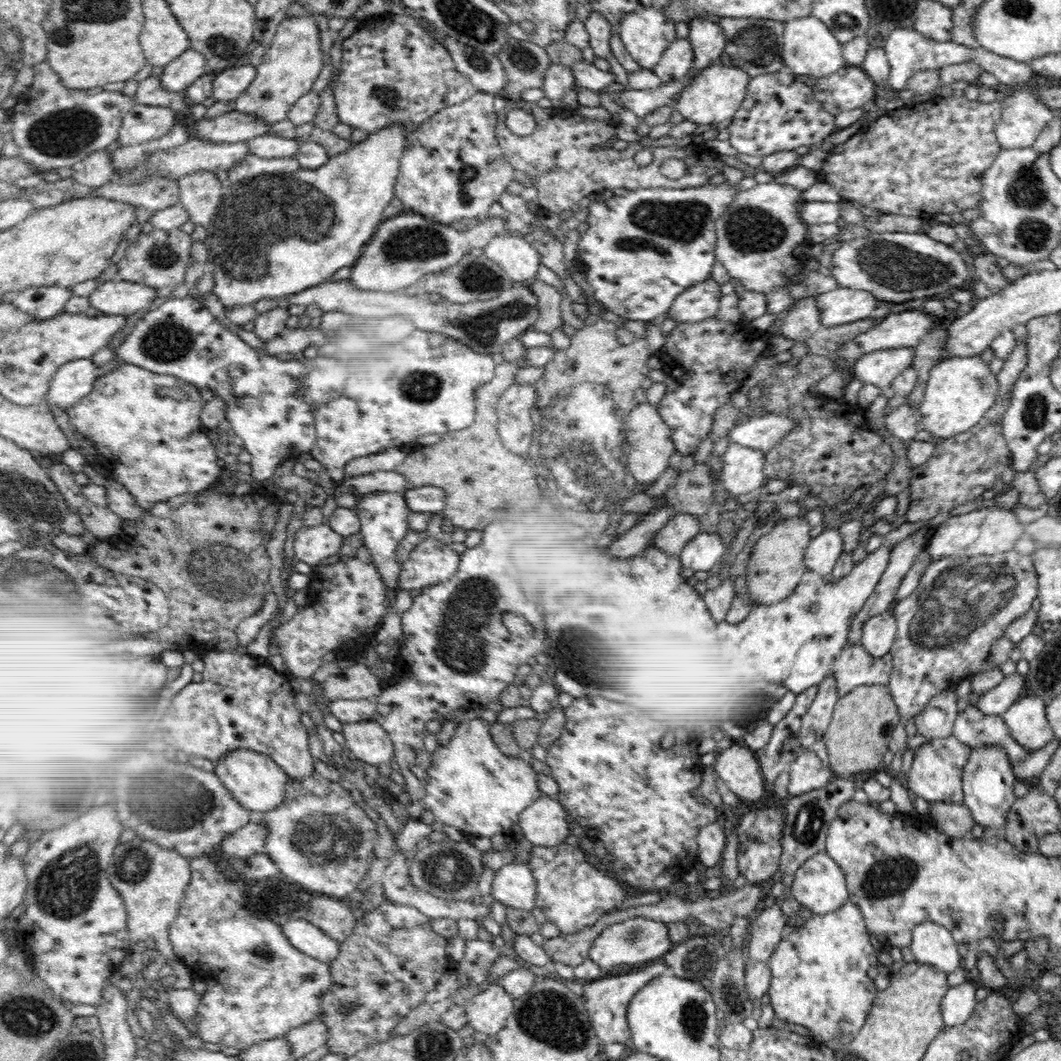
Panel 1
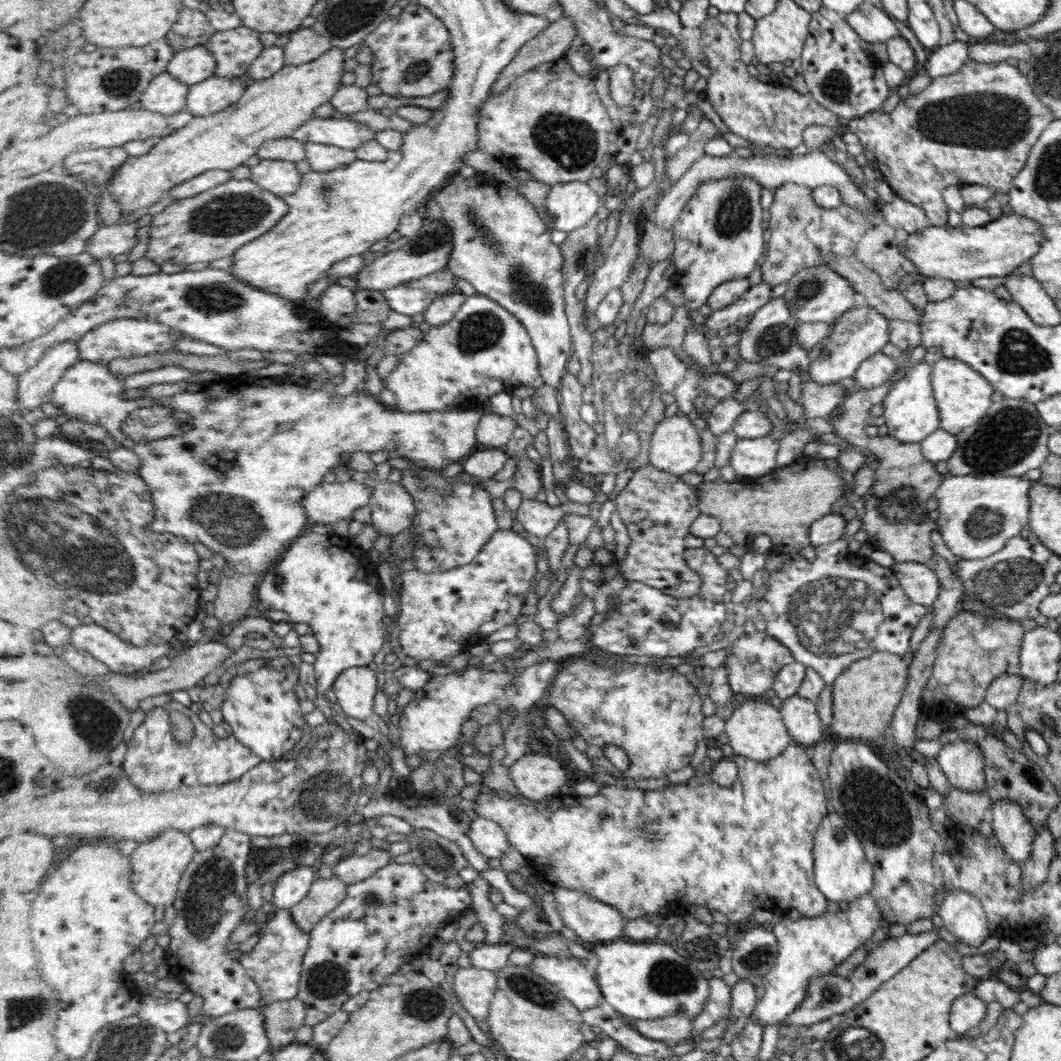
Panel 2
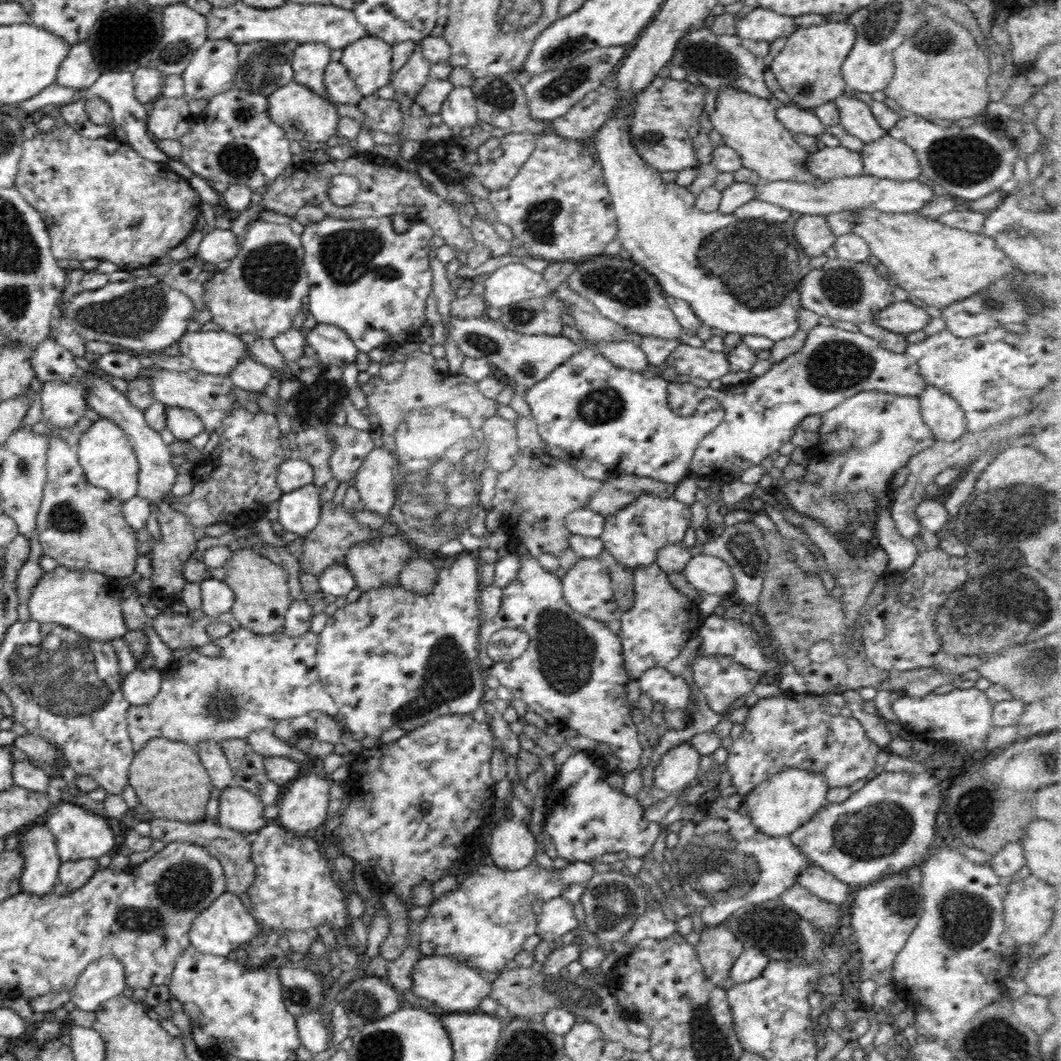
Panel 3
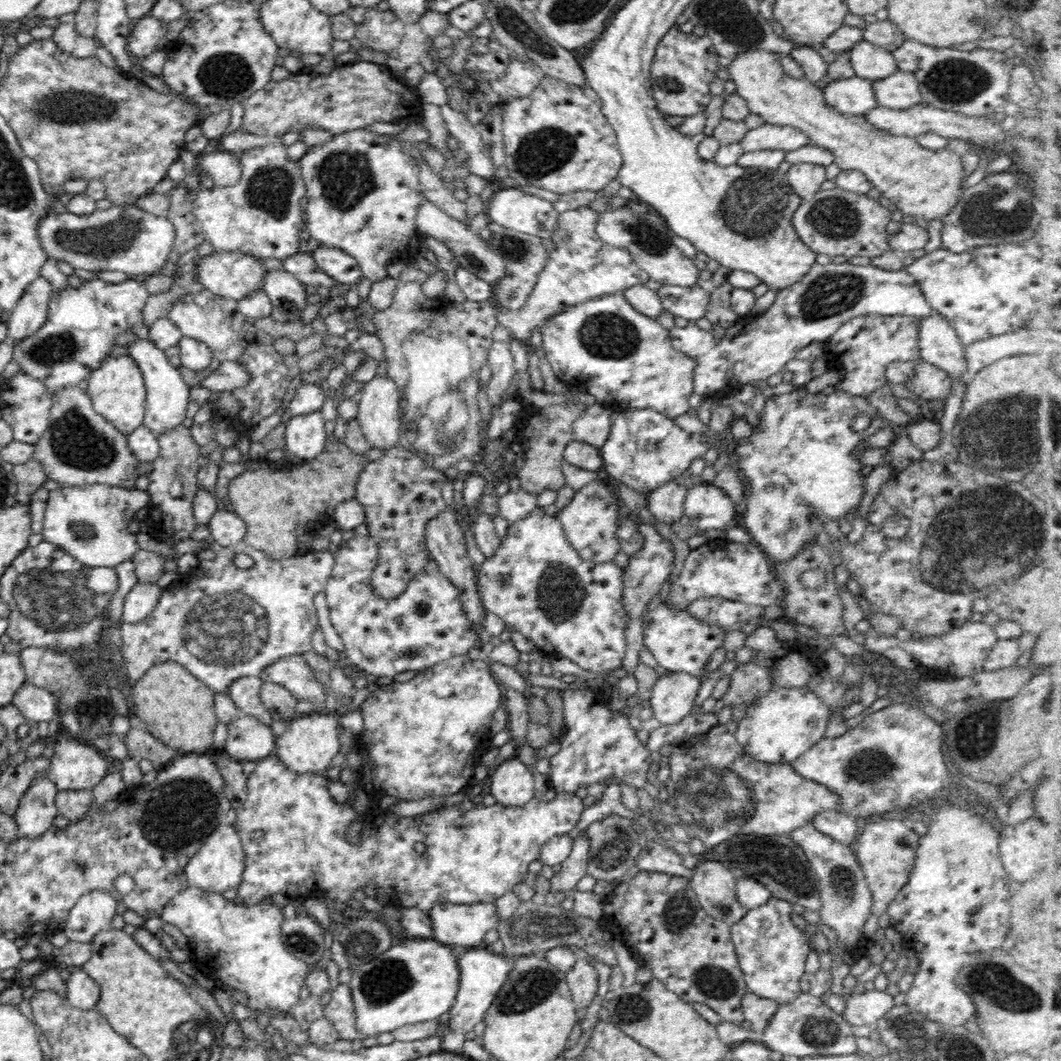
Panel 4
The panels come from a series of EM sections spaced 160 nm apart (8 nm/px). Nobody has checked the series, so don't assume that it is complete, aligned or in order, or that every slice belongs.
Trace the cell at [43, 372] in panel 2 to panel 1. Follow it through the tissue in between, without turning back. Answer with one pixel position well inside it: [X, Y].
[75, 379]

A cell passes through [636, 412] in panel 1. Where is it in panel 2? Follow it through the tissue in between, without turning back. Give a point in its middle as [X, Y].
[673, 451]

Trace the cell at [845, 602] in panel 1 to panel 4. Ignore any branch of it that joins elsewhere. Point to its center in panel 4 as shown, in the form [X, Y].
[285, 588]

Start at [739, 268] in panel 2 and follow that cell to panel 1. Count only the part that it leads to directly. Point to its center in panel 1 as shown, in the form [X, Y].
[643, 248]

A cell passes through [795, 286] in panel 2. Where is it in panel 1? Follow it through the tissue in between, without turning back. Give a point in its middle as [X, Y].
[840, 306]

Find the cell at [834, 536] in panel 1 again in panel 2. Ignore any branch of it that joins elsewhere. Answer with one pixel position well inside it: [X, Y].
[825, 531]

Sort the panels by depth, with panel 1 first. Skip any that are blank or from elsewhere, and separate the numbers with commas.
1, 3, 4, 2

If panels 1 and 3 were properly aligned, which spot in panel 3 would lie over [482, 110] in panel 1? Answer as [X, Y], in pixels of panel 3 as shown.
[533, 147]

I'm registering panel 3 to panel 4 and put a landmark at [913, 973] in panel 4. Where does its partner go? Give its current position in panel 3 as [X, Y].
[927, 1037]

